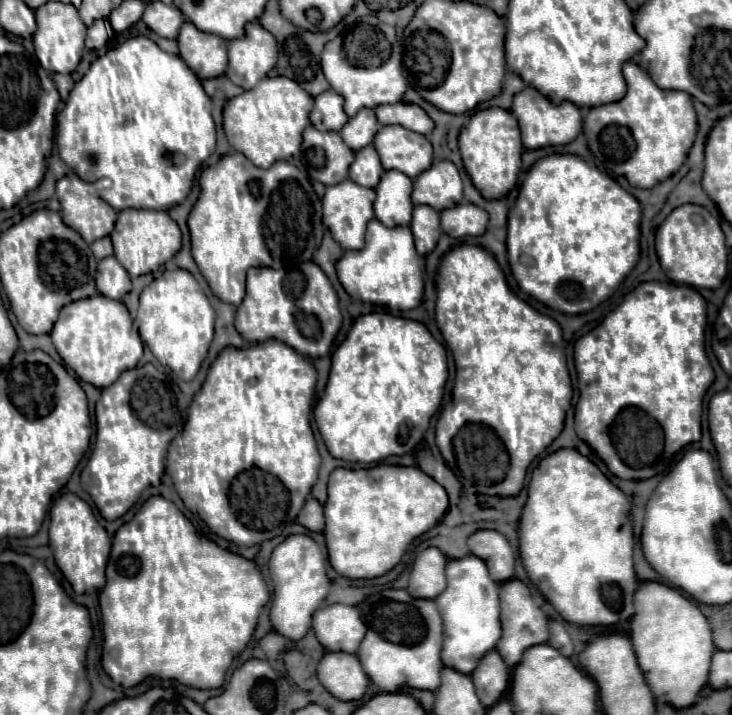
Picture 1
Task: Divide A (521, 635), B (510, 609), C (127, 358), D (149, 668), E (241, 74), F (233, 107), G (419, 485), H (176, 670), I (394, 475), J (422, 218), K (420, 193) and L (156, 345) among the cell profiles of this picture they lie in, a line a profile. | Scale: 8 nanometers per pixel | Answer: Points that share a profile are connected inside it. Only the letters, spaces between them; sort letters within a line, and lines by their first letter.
A B
C
D H
E
F
G I
J
K
L

